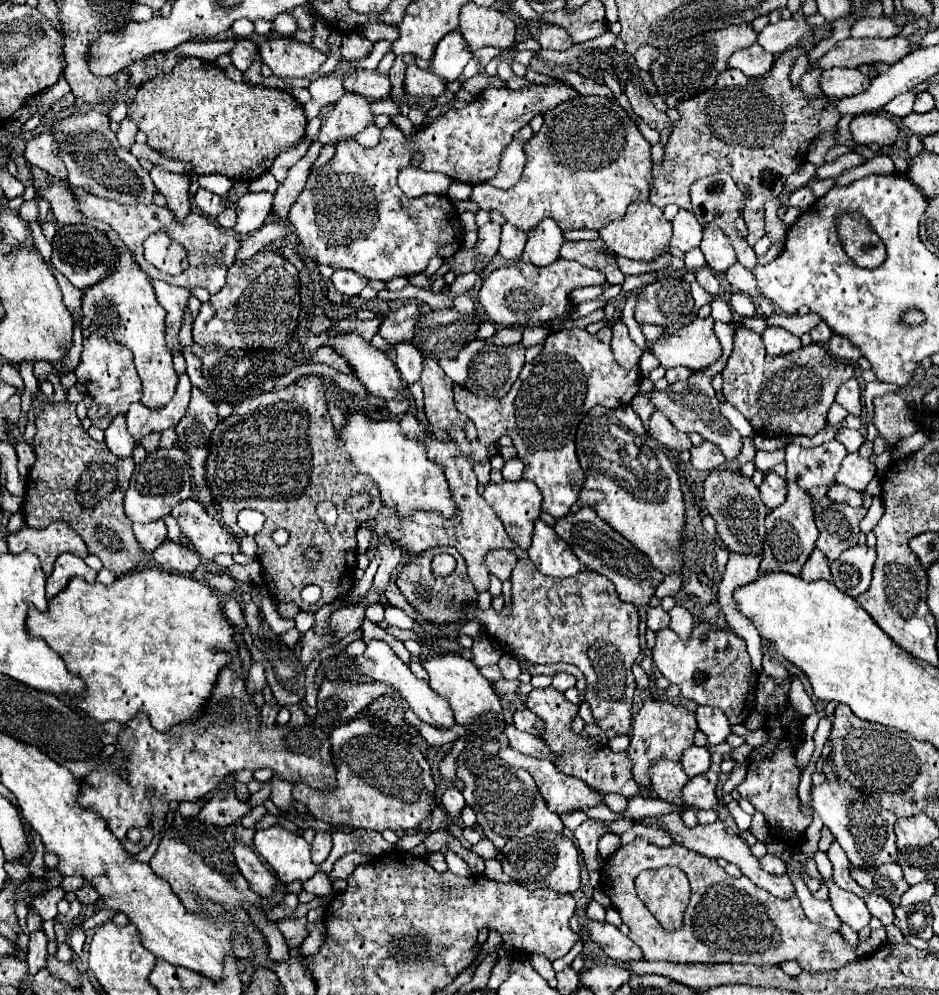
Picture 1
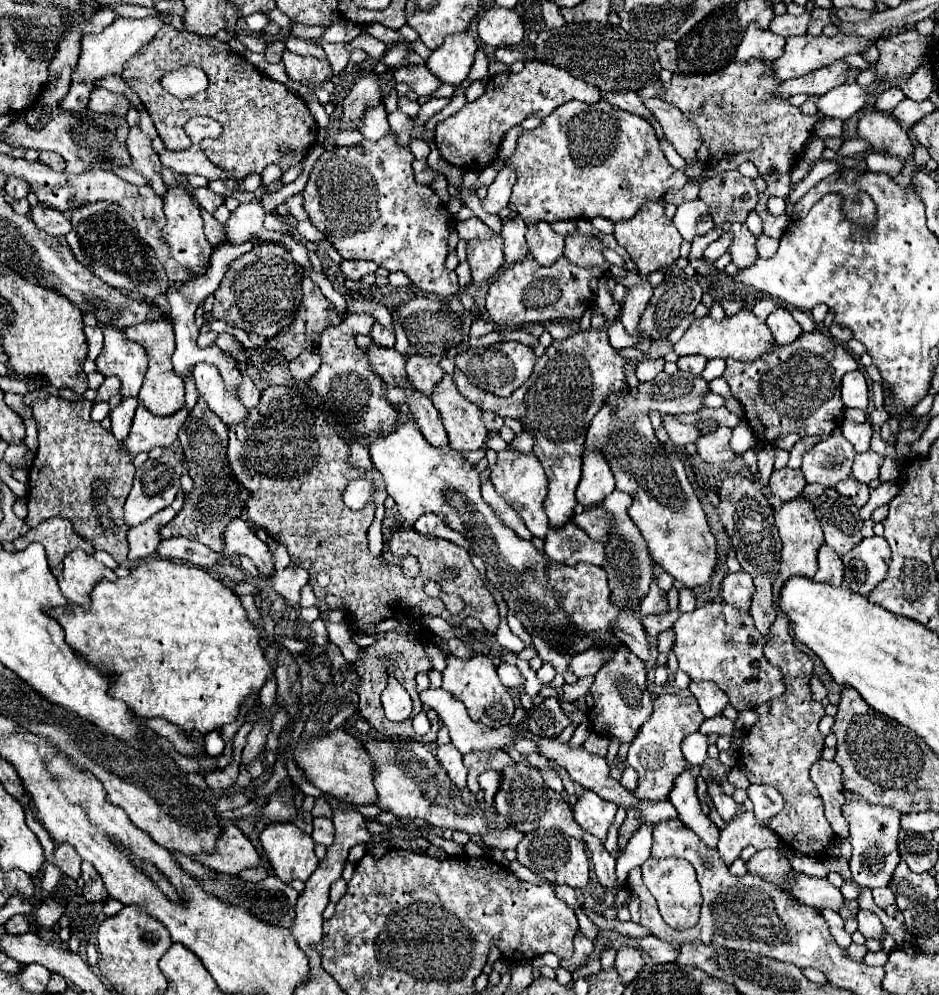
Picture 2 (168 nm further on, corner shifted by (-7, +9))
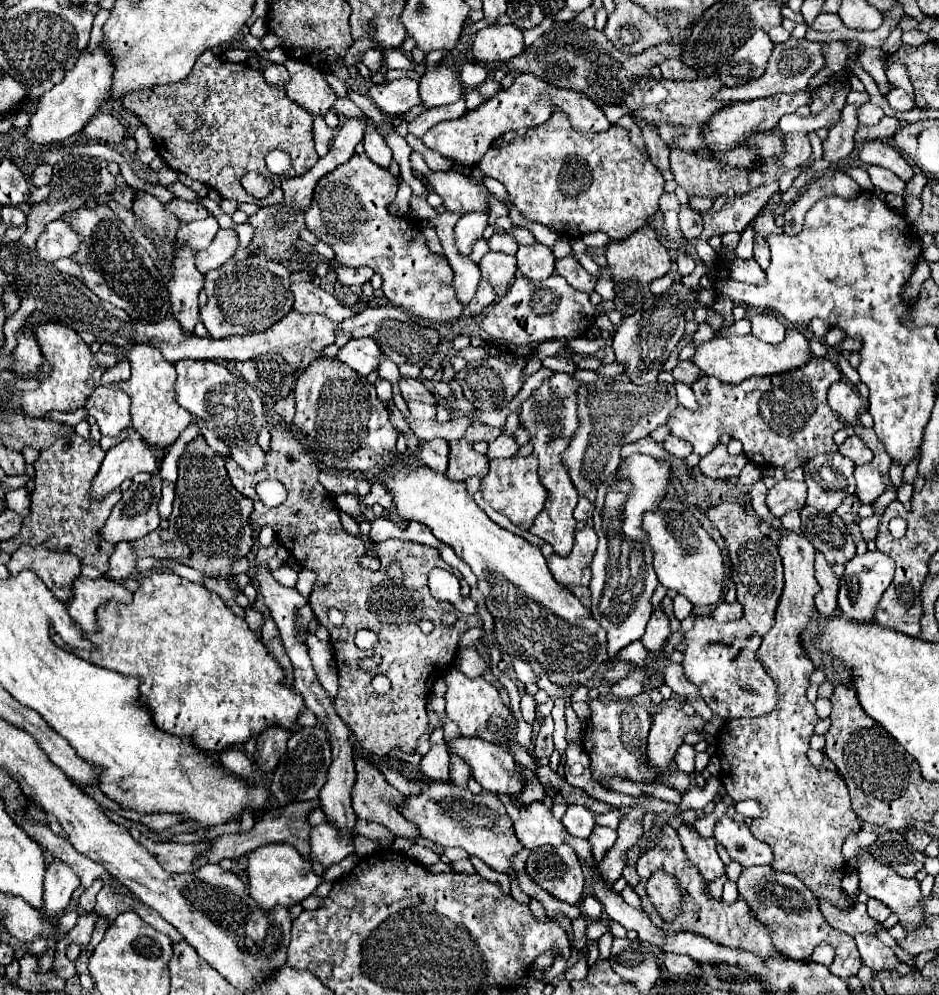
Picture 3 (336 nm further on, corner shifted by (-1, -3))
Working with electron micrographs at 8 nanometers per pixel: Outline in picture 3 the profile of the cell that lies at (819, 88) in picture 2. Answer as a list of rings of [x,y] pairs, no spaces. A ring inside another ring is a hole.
[[[807,88],[801,92],[793,92],[793,94],[775,94],[775,96],[759,98],[759,100],[749,100],[749,102],[733,102],[733,104],[725,106],[725,110],[719,110],[713,116],[713,120],[709,122],[709,126],[705,130],[705,142],[711,152],[733,148],[751,132],[773,130],[781,116],[795,112],[799,106],[807,106],[813,100],[813,96],[815,96],[815,90]]]

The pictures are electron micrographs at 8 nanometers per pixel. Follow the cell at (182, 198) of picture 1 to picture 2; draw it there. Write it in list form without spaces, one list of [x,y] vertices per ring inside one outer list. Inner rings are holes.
[[[183,184],[167,190],[167,194],[165,194],[165,216],[167,216],[167,224],[163,226],[163,238],[171,246],[171,256],[183,268],[191,270],[191,278],[197,278],[197,276],[205,274],[205,270],[209,268],[209,256],[211,256],[213,248],[203,234],[203,218],[199,214],[199,206],[191,198],[191,194],[185,190]]]

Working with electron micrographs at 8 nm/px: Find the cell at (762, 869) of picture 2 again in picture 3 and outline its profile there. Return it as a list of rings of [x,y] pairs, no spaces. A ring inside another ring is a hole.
[[[749,866],[743,868],[737,880],[737,888],[739,894],[753,908],[753,914],[771,928],[773,944],[777,950],[785,952],[785,956],[793,960],[803,960],[813,952],[813,948],[819,942],[829,942],[835,948],[835,962],[831,964],[831,972],[839,978],[857,974],[861,966],[861,958],[855,940],[849,934],[833,930],[829,928],[829,924],[825,924],[825,918],[817,908],[817,898],[805,888],[805,884],[797,876],[777,872],[771,866]]]

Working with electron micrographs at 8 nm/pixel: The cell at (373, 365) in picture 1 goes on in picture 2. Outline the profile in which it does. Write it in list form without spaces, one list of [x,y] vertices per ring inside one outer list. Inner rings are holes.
[[[405,384],[405,390],[409,390],[409,408],[411,408],[411,414],[413,414],[415,422],[419,424],[419,430],[423,432],[427,442],[437,446],[437,448],[447,446],[449,444],[447,432],[443,428],[441,416],[435,410],[433,402],[427,396],[423,396],[421,392],[413,390],[409,384]]]

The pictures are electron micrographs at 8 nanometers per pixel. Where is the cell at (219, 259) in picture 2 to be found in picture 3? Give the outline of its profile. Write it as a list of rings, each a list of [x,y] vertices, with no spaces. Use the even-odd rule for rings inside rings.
[[[181,360],[175,364],[177,382],[175,382],[175,398],[177,404],[187,408],[193,416],[199,416],[207,422],[209,430],[213,430],[225,442],[229,440],[257,440],[257,430],[263,424],[263,402],[257,392],[237,374],[231,374],[223,366],[213,361]]]

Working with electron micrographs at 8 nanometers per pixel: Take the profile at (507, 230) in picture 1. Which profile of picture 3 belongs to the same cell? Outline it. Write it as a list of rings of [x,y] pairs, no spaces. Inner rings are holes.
[[[489,252],[483,256],[481,264],[481,274],[483,278],[489,278],[489,282],[495,288],[497,296],[503,296],[505,290],[509,288],[511,280],[515,278],[517,272],[517,260],[513,254],[503,254],[503,252]]]

